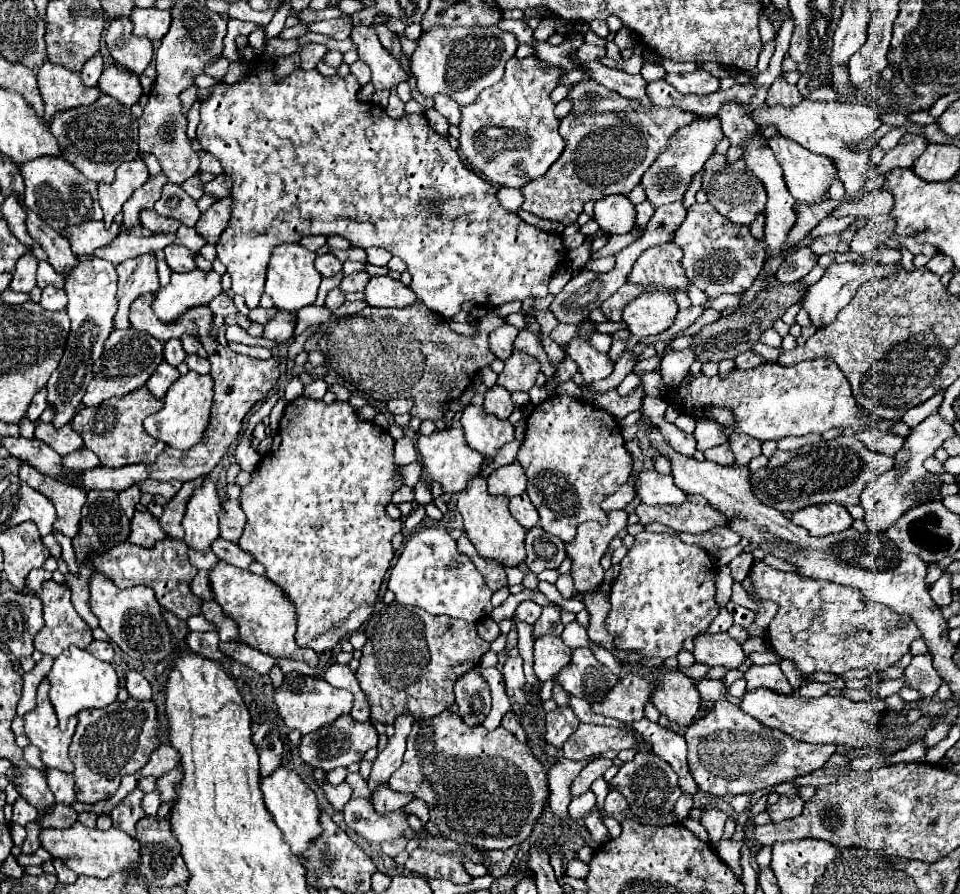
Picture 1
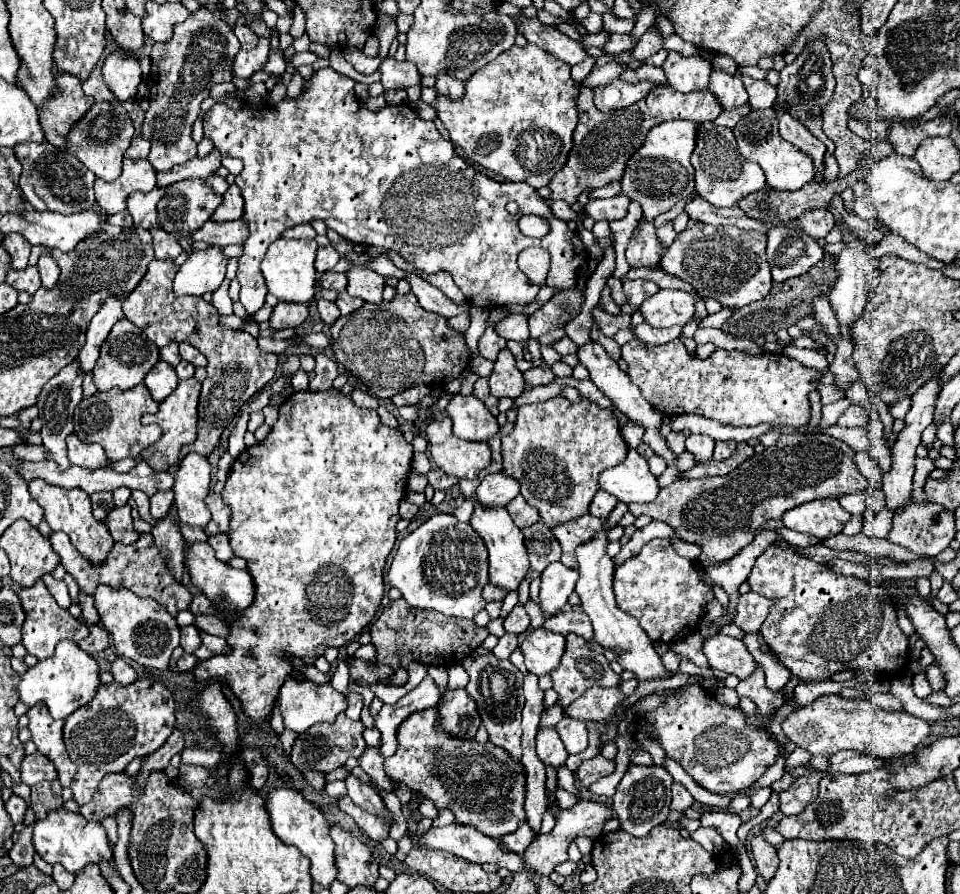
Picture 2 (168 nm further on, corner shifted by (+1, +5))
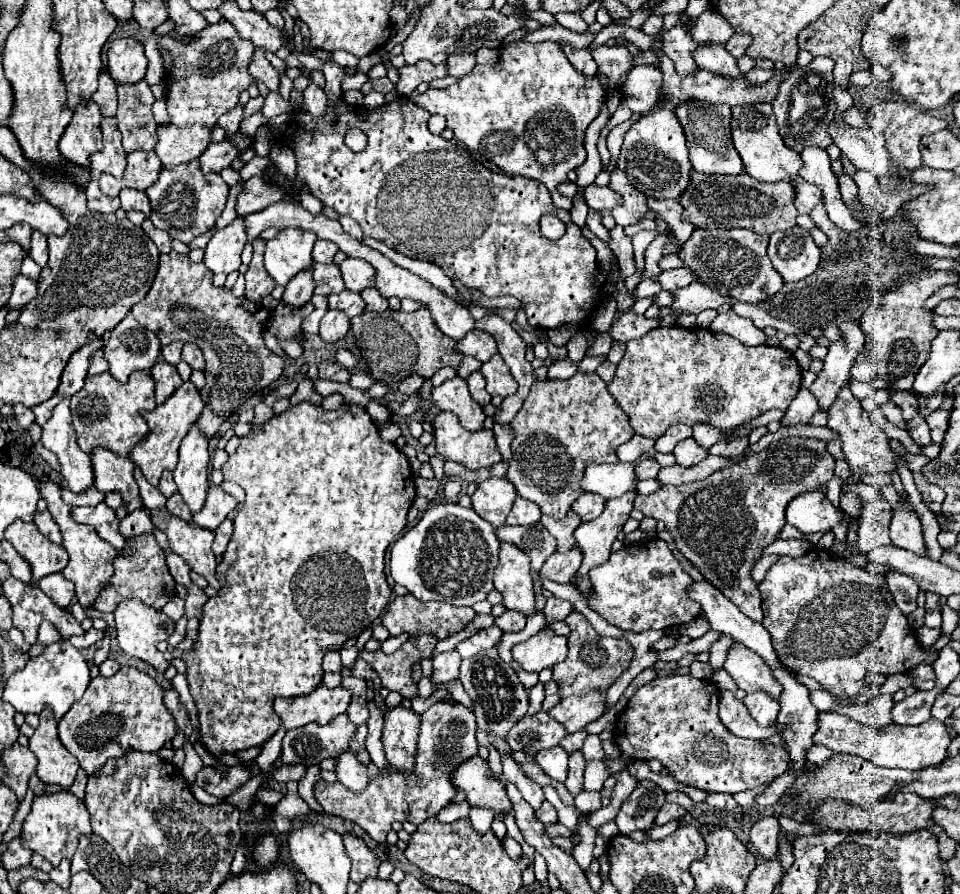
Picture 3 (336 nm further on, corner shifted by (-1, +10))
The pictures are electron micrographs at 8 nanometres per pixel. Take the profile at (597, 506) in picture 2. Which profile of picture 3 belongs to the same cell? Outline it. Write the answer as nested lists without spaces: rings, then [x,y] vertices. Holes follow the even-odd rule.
[[[586,492],[572,504],[572,508],[574,508],[574,512],[578,512],[582,516],[584,522],[588,522],[588,520],[594,520],[596,516],[600,516],[600,512],[604,512],[604,504],[606,504],[604,498],[592,496],[592,492]]]

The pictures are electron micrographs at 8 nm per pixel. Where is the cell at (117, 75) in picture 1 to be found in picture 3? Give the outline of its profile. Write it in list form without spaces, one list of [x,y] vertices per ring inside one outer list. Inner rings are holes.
[[[116,38],[108,48],[108,72],[116,84],[136,84],[146,76],[148,58],[136,38]]]

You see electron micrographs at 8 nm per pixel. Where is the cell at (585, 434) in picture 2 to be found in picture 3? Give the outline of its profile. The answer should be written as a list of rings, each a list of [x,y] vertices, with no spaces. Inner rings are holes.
[[[576,372],[568,380],[536,382],[510,424],[516,432],[516,438],[512,442],[512,460],[506,478],[516,486],[516,492],[522,498],[532,500],[540,506],[542,514],[548,514],[556,520],[560,520],[572,508],[572,502],[582,494],[580,480],[584,476],[584,468],[588,468],[588,464],[616,464],[618,446],[634,436],[628,416],[624,416],[624,410],[616,404],[614,396],[606,388],[606,382],[600,380],[596,372]]]

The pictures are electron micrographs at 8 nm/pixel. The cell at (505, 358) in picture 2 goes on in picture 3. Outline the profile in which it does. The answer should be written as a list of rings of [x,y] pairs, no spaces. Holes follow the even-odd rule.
[[[496,354],[492,360],[488,360],[480,370],[486,378],[486,390],[492,396],[502,396],[504,398],[504,396],[516,392],[518,382],[510,374],[510,368],[506,366],[506,362],[502,360],[500,354]]]

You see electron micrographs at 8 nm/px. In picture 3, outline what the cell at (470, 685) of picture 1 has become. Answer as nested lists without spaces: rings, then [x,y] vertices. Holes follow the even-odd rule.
[[[442,700],[422,714],[416,766],[412,774],[400,772],[390,766],[386,772],[380,772],[380,776],[370,780],[368,788],[360,794],[350,792],[340,782],[332,784],[320,780],[316,786],[316,800],[322,804],[324,812],[352,820],[360,824],[376,842],[386,842],[386,834],[390,832],[394,820],[408,820],[418,826],[426,818],[434,816],[440,808],[450,804],[456,794],[456,788],[450,782],[450,774],[460,762],[476,756],[476,750],[478,744],[474,712],[460,702],[452,700],[452,704],[448,704]]]

